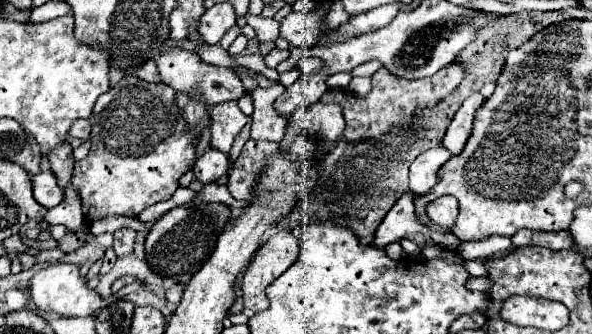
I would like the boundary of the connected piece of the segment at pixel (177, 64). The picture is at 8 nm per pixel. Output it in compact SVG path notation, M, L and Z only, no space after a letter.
M177 47L177 49L169 49L165 51L159 59L157 59L157 69L161 75L161 81L169 87L173 87L175 91L187 91L187 93L197 93L201 91L201 95L205 97L207 105L219 105L225 101L233 101L233 99L241 99L245 95L245 87L241 83L241 79L237 77L237 73L233 69L223 69L223 67L213 67L213 65L205 65L199 55L195 55L189 49Z

